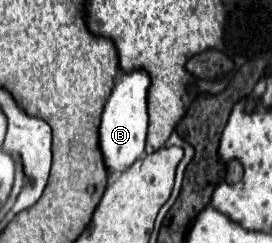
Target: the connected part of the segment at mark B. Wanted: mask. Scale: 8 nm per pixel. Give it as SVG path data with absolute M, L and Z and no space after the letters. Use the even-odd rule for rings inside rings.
M144 69L122 73L112 95L104 105L102 123L100 123L100 149L104 153L104 163L108 173L124 171L144 151L146 127L148 127L148 89L150 89L150 75Z

